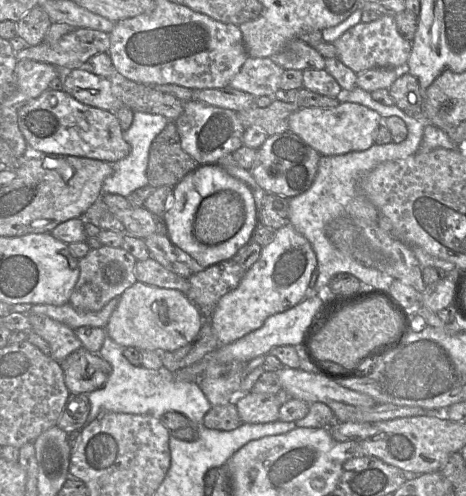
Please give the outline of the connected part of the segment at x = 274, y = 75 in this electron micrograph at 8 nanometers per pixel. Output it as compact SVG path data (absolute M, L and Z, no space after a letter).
M248 57L240 71L231 79L229 86L250 93L254 97L273 97L280 89L284 71L269 57Z

